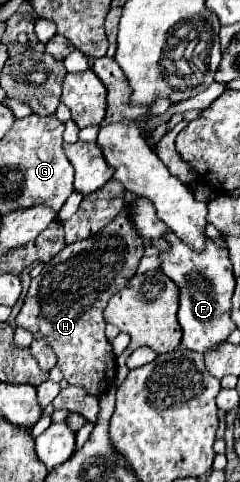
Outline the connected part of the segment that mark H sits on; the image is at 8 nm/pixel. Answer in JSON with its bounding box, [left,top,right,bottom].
[16,210,144,396]

